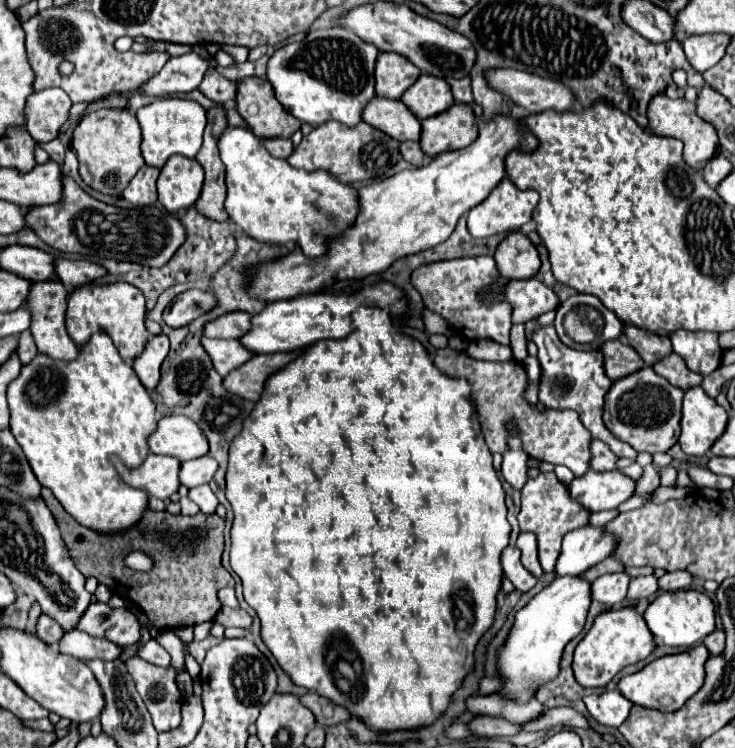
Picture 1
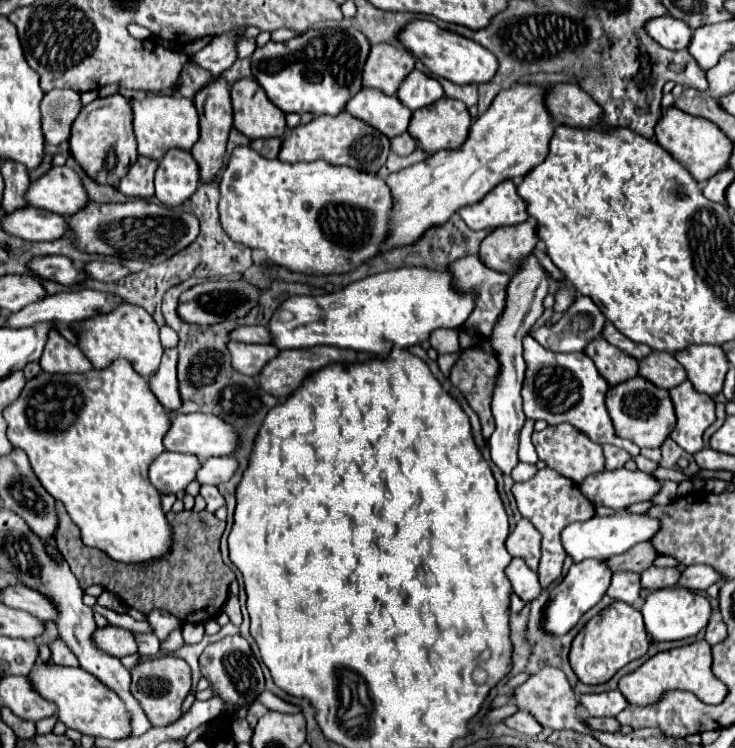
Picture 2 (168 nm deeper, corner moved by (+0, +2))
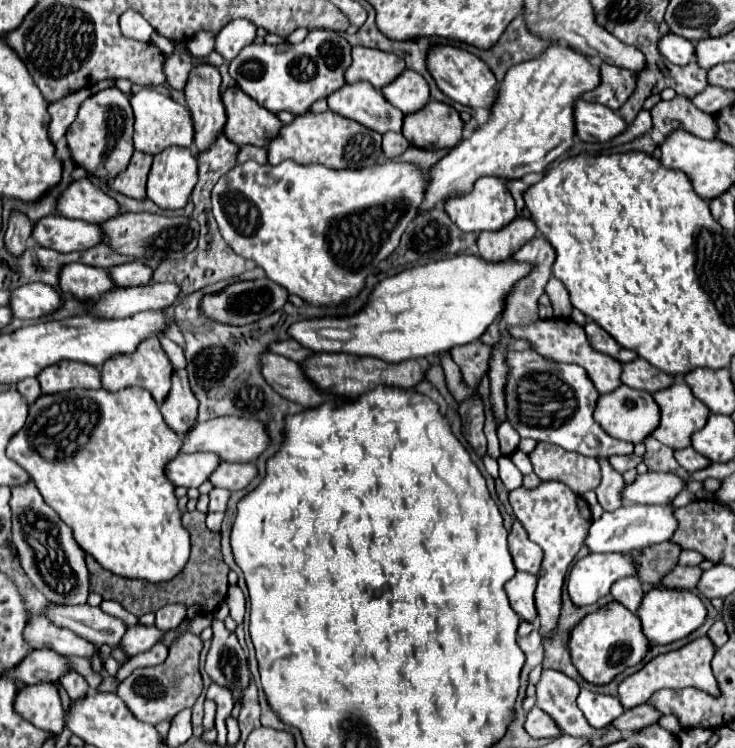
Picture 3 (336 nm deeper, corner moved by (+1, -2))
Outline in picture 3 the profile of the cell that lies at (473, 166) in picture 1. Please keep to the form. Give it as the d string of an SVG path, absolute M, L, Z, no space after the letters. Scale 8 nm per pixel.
M549 46L537 58L509 68L483 128L451 148L449 154L429 170L431 180L421 212L443 204L453 194L469 192L481 176L513 180L531 172L545 172L551 162L565 156L573 146L573 106L585 92L597 88L597 84L599 68L591 64L585 54L569 46Z

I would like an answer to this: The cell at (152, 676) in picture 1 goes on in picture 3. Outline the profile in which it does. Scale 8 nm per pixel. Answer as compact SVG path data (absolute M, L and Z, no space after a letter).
M181 632L175 638L175 646L169 648L169 658L153 668L137 668L125 678L117 694L133 712L133 716L147 724L159 724L163 720L171 720L179 710L191 708L203 690L203 680L199 674L199 654L203 650L203 642L193 632Z

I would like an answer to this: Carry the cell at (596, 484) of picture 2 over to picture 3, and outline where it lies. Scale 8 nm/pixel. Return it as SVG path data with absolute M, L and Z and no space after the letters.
M645 472L623 490L623 500L637 504L667 504L685 488L685 480L671 472Z

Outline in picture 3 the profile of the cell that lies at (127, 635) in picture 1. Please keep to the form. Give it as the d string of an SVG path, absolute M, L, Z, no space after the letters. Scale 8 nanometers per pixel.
M157 644L155 648L151 648L151 650L147 650L147 652L141 652L141 654L135 654L127 664L123 664L121 668L119 668L119 672L115 674L115 678L117 678L117 682L121 682L121 680L125 680L135 668L143 668L143 666L157 666L157 664L161 664L165 658L167 658L167 654L169 654L169 648L165 646L165 644Z

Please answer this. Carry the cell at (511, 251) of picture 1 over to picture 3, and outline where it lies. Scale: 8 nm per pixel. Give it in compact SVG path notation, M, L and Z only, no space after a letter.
M517 216L513 222L509 222L505 228L495 230L495 232L481 232L477 238L479 246L479 256L489 260L489 262L499 262L511 258L527 240L537 236L537 226L523 218Z

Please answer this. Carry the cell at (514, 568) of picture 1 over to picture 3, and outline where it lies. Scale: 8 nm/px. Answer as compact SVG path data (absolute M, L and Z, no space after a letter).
M517 572L507 584L505 584L505 592L509 596L511 608L519 614L521 620L525 622L533 622L537 618L537 610L535 610L535 600L533 600L533 592L537 586L537 578L533 574L527 572Z

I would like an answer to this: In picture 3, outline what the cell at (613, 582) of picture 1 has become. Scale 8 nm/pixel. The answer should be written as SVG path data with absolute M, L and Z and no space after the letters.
M623 578L617 580L615 586L611 586L611 594L617 602L621 602L627 610L637 612L641 600L643 600L643 588L637 578Z

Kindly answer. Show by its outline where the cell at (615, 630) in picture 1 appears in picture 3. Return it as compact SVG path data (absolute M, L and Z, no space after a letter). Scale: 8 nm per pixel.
M609 602L597 612L587 614L573 630L569 640L569 652L575 668L591 684L609 684L625 668L635 666L647 654L649 642L641 632L641 620L619 602Z

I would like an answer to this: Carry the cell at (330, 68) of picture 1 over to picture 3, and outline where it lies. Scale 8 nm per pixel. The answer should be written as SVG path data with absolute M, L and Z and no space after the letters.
M311 30L301 44L249 44L229 62L229 74L237 86L271 112L291 112L299 116L319 98L341 88L343 72L351 64L351 44L331 30Z

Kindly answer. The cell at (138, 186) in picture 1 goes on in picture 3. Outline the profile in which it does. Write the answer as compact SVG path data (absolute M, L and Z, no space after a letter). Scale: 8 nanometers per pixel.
M133 152L129 166L109 182L109 186L131 198L145 198L147 172L151 170L151 156L145 152Z

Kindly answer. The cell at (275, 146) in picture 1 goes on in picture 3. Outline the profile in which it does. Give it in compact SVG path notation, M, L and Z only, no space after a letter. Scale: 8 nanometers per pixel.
M241 146L237 154L237 164L243 164L247 160L255 160L257 164L267 164L267 150L257 146Z

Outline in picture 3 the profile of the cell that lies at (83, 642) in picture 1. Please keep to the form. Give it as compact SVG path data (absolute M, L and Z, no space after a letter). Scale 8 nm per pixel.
M131 626L127 630L127 636L123 636L123 652L127 652L129 656L135 656L139 652L145 652L149 648L153 648L155 644L159 644L163 640L165 632L159 630L157 626Z

